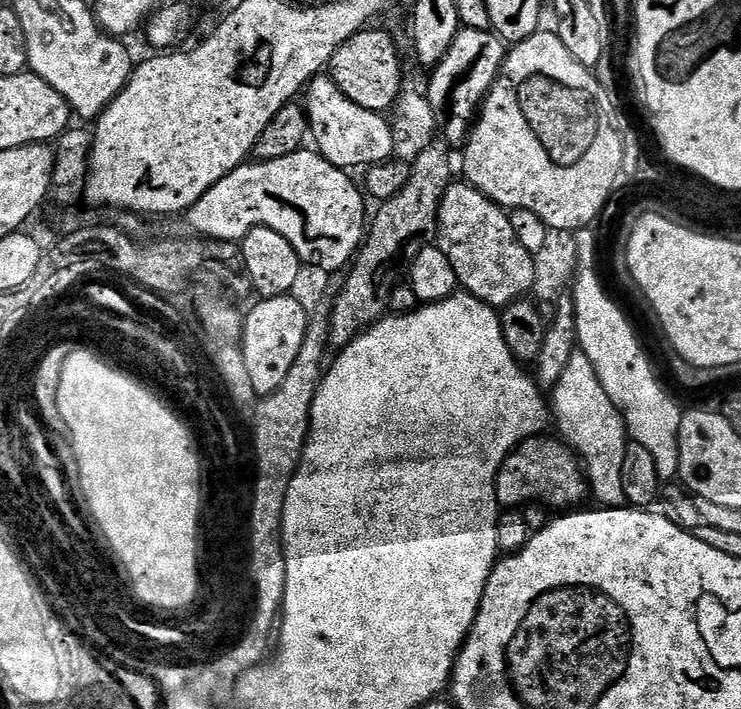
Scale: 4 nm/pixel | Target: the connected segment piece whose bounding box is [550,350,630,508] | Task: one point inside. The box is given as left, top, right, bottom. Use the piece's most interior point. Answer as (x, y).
(593, 428)

